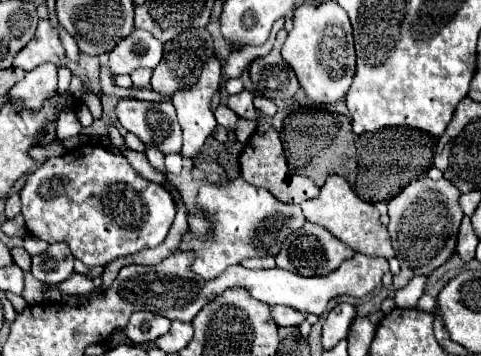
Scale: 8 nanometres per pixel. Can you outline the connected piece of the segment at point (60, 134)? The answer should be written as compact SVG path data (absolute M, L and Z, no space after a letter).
M72 110L60 114L58 122L56 122L56 138L66 140L66 138L72 138L78 134L80 134L80 122L78 122L76 114Z

